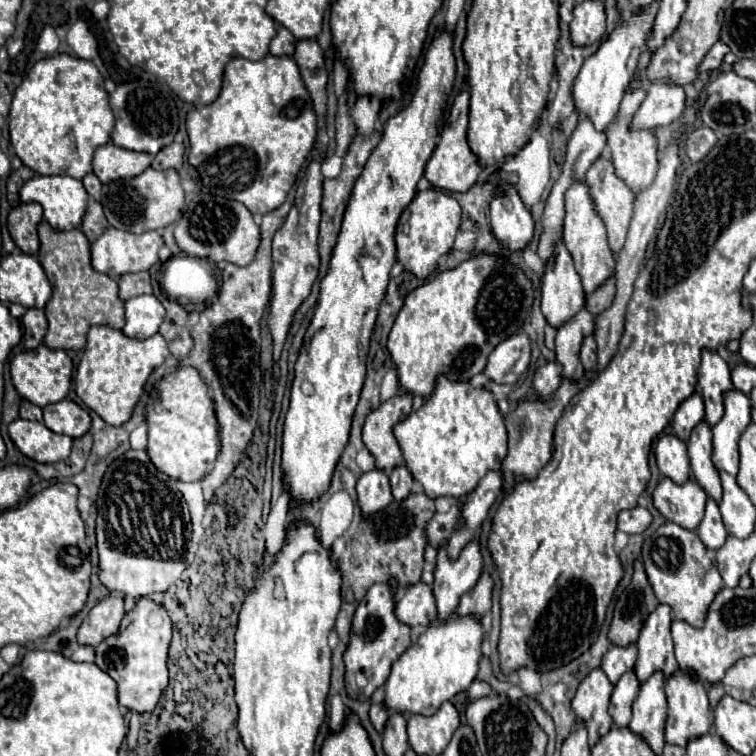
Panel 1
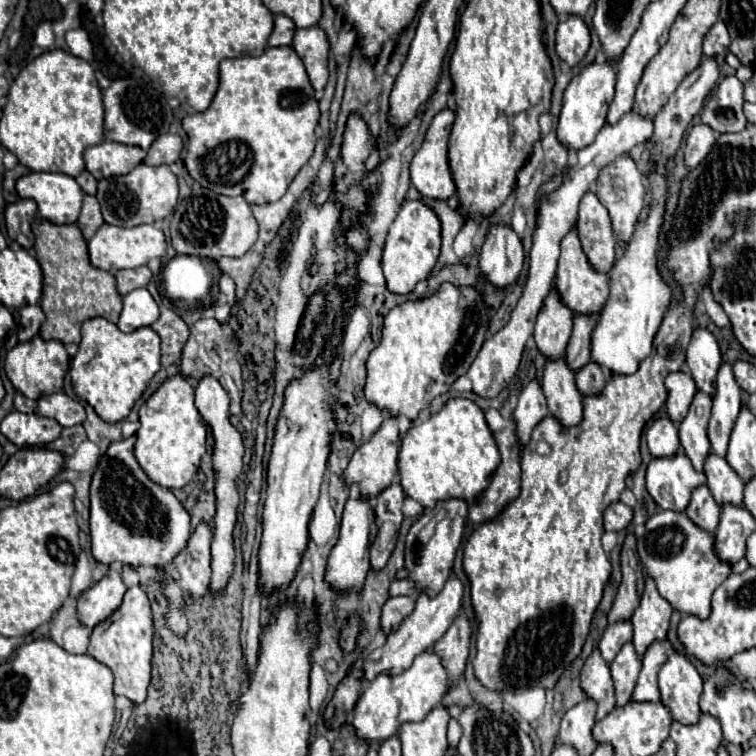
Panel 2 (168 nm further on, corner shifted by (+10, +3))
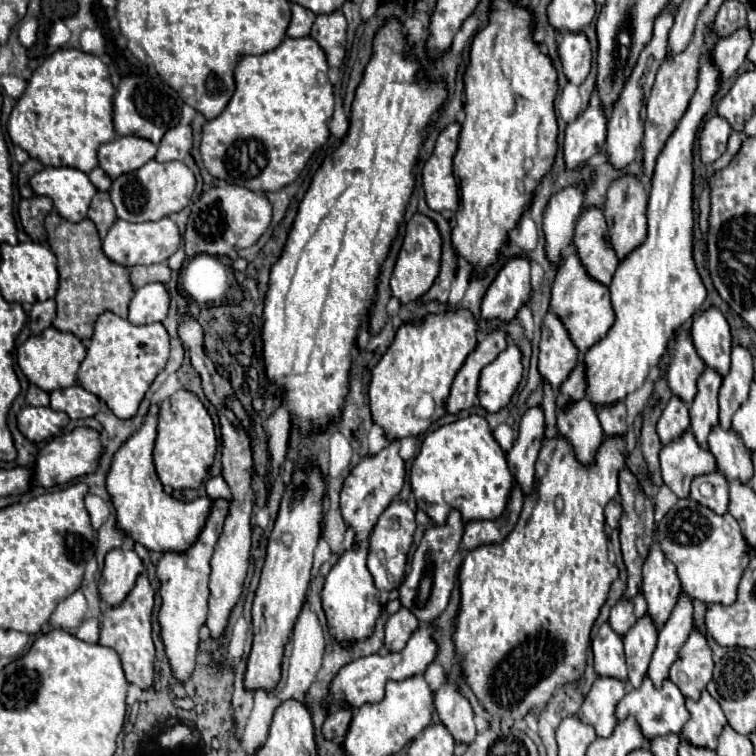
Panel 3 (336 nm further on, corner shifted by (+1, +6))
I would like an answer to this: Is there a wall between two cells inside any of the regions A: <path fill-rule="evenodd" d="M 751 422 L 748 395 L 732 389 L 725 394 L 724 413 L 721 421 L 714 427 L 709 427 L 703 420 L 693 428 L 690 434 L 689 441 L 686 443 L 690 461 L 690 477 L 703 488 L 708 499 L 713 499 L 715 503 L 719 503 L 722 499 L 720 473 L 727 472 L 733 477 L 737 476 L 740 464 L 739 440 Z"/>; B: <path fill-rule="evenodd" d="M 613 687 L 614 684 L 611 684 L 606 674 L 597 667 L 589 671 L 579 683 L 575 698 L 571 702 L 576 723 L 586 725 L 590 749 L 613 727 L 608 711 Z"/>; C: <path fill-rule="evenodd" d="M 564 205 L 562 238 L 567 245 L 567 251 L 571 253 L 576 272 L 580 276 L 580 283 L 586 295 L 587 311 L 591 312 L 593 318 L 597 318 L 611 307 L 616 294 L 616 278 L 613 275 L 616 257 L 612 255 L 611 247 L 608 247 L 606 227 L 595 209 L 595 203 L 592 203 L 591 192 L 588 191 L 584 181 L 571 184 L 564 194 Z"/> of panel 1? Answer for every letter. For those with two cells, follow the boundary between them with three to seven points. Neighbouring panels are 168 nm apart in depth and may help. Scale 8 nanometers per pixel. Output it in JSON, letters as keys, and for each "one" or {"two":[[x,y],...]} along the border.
{"A":{"two":[[712,427],[711,460],[712,464],[720,472]]},"B":"one","C":{"two":[[612,275],[599,286],[586,295]]}}

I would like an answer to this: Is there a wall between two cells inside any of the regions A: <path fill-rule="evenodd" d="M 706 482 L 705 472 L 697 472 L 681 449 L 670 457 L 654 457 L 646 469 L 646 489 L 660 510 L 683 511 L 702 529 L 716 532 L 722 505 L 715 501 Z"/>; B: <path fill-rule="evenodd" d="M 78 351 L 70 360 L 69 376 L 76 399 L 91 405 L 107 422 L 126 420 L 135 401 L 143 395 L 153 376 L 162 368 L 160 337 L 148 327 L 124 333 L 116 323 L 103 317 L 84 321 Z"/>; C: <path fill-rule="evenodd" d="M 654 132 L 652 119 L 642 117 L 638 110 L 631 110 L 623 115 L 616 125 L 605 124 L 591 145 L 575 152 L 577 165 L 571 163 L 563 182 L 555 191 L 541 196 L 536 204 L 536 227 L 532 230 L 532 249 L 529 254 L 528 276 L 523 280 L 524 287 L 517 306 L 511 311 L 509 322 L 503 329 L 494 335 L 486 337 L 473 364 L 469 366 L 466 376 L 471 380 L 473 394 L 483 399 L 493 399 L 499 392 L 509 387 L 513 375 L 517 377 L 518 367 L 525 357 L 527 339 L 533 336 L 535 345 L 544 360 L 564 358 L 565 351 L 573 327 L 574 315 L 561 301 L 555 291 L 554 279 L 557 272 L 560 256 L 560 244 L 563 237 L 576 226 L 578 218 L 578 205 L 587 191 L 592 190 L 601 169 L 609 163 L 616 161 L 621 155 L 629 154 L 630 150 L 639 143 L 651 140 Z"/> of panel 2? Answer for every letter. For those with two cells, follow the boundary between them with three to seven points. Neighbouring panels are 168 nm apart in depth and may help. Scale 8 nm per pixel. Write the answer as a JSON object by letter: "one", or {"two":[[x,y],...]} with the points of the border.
{"A":{"two":[[705,484],[699,484],[690,493],[684,511]]},"B":"one","C":{"two":[[553,287],[542,300],[542,304],[535,317],[532,334]]}}

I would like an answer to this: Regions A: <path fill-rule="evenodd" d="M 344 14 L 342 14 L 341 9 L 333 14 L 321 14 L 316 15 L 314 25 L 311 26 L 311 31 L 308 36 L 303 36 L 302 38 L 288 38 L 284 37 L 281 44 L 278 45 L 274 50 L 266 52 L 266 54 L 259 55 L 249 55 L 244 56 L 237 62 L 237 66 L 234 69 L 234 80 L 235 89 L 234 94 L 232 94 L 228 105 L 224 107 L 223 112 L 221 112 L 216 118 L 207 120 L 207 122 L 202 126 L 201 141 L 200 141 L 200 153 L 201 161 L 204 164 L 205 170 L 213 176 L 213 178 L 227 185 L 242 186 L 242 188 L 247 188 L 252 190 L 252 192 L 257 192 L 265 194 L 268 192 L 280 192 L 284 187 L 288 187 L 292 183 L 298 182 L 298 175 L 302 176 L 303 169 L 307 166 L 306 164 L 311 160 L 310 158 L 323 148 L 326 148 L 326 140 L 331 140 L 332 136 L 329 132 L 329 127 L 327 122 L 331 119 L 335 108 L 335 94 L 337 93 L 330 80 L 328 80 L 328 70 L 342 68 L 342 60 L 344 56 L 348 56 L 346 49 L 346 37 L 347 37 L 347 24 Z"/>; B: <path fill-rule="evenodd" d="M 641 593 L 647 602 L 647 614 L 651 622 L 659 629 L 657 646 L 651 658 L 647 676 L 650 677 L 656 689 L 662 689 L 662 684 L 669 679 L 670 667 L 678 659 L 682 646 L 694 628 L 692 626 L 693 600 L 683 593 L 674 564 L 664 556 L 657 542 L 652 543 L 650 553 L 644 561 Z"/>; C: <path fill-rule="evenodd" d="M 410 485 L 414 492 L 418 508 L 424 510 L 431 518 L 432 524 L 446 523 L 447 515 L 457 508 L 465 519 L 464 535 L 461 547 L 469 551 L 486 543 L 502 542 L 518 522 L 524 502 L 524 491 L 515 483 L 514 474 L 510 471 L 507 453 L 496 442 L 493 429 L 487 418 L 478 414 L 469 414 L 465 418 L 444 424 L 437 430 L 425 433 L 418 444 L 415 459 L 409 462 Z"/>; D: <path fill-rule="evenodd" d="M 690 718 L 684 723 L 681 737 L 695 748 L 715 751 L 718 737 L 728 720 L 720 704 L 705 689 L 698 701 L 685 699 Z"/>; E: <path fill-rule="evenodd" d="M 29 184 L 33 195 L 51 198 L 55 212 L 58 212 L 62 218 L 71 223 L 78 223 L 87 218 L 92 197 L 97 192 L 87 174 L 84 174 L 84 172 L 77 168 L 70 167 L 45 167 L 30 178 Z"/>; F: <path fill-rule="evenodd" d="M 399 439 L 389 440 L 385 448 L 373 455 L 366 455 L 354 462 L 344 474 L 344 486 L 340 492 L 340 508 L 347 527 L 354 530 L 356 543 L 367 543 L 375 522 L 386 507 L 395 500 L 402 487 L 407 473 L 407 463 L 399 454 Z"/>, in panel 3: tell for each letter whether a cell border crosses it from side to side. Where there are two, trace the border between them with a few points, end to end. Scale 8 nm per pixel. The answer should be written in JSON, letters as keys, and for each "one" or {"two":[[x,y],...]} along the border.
{"A":{"two":[[309,34],[321,49],[326,65],[329,68]]},"B":{"two":[[682,593],[679,595],[677,602],[660,629]]},"C":{"two":[[515,483],[510,488],[505,505],[497,515],[493,518],[471,518],[465,522]]},"D":"one","E":"one","F":"one"}

